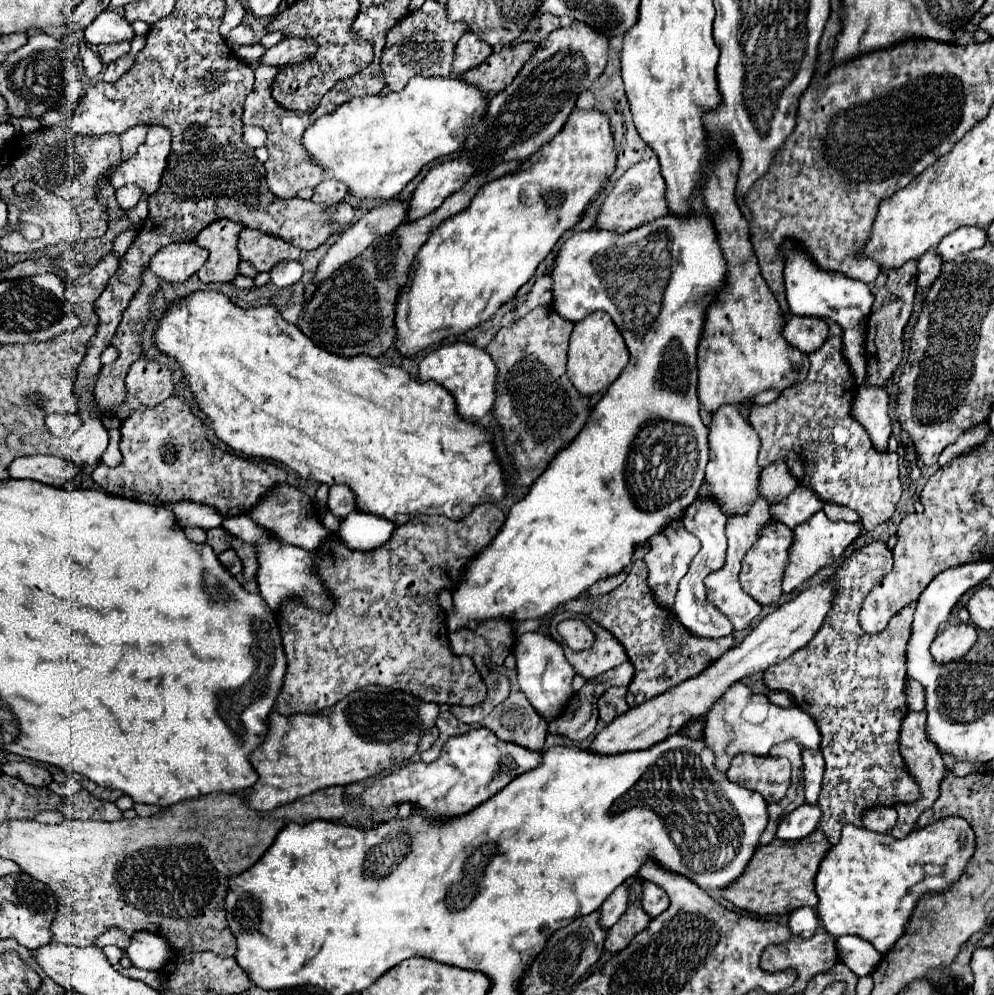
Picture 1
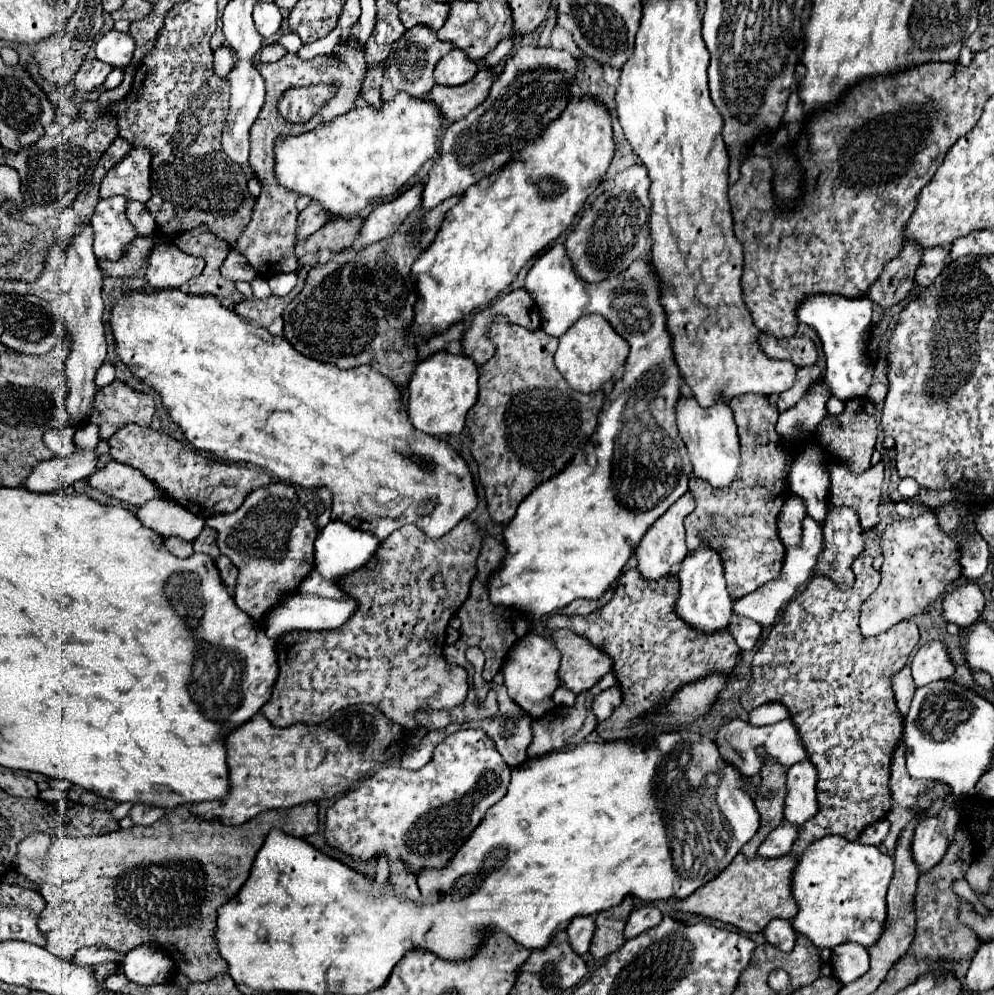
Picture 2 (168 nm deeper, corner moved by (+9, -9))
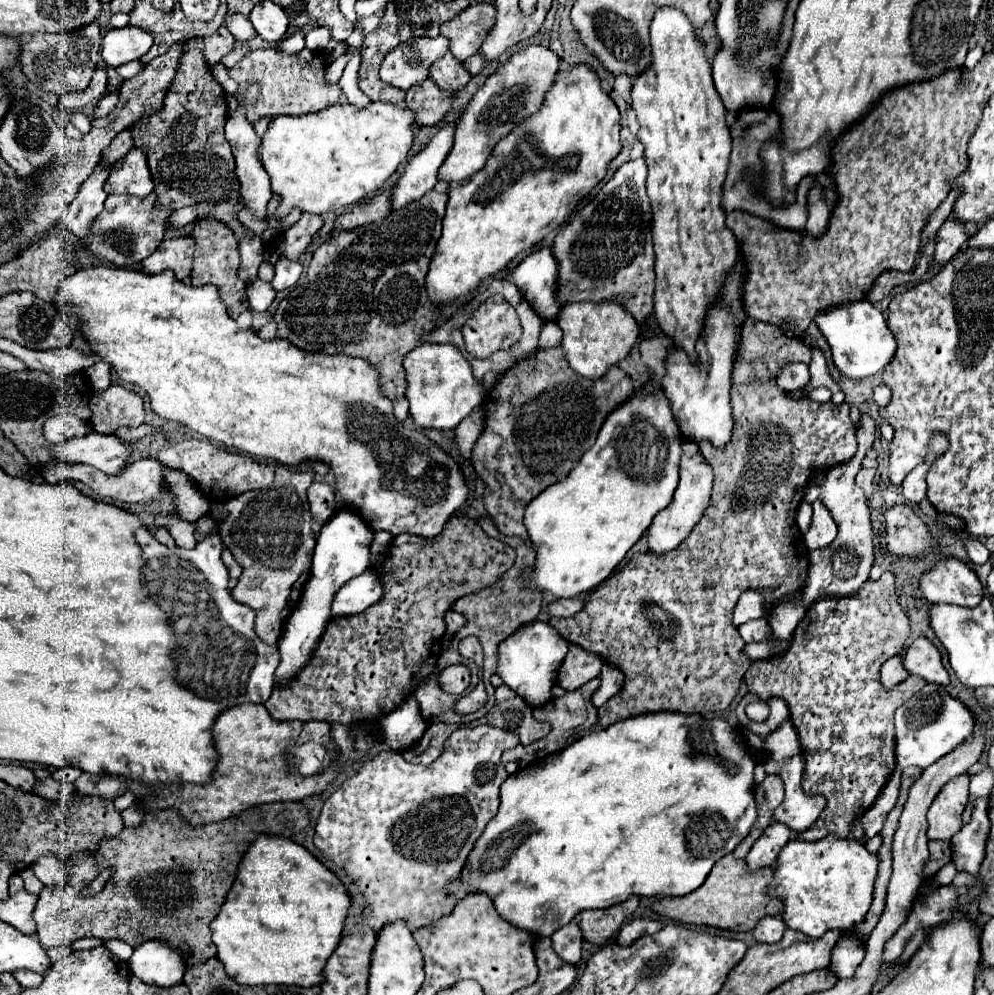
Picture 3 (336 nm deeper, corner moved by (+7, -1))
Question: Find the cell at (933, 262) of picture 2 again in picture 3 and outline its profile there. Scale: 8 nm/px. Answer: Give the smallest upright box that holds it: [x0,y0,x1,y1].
[934,215,968,265]

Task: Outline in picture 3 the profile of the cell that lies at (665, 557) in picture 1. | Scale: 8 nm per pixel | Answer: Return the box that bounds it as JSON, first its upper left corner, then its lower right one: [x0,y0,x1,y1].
[648,441,712,553]

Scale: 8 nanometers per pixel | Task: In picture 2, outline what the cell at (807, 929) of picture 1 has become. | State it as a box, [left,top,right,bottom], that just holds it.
[764,919,796,953]

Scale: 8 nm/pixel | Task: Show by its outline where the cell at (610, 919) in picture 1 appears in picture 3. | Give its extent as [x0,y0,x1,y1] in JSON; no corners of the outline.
[552,921,582,965]

